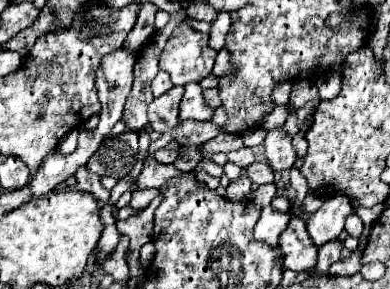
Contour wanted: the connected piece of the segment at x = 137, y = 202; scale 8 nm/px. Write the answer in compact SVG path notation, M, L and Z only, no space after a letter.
M132 189L132 201L130 207L134 209L146 209L150 205L150 201L158 197L158 189Z

